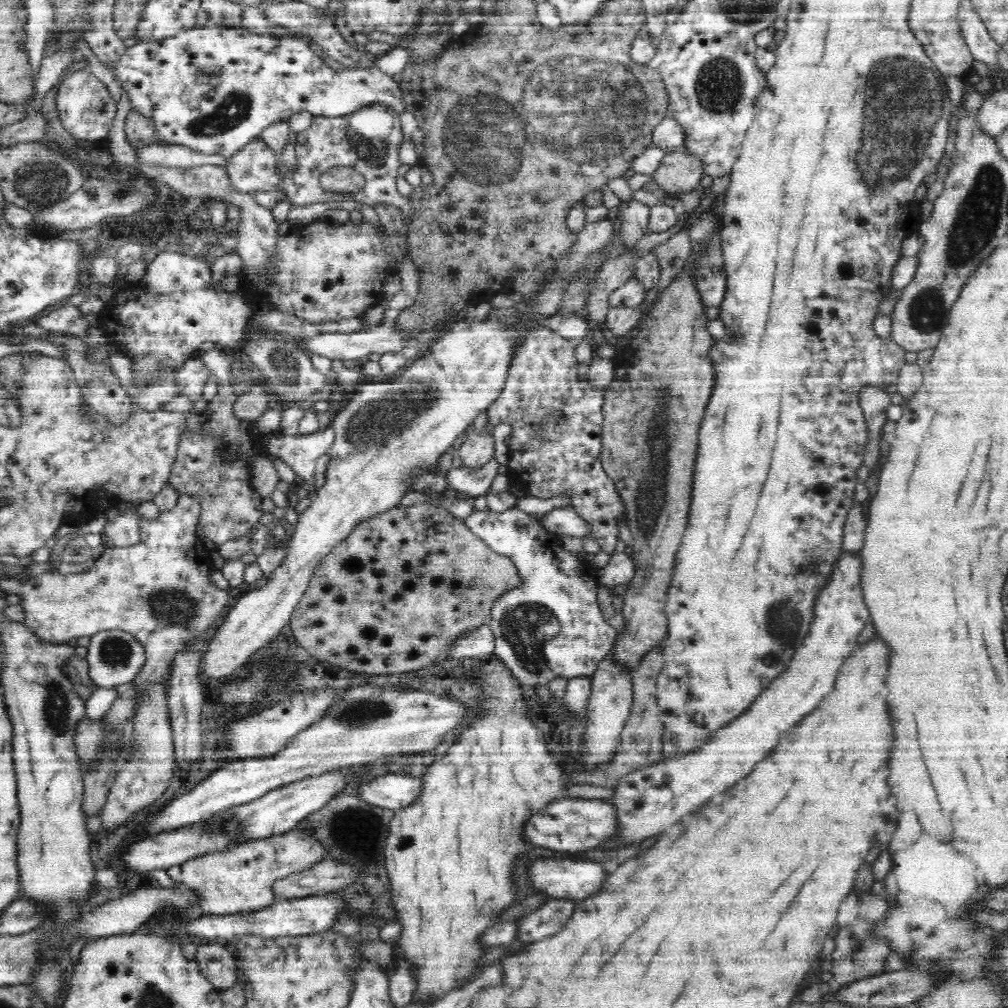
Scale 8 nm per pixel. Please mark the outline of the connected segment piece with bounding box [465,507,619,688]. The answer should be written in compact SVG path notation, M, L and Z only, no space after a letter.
M516 507L504 512L492 512L488 508L474 510L465 519L465 526L494 552L512 559L517 568L520 584L502 593L486 623L495 637L495 655L520 682L520 686L538 688L548 686L551 680L558 677L570 680L592 676L600 661L612 651L619 631L602 616L600 603L596 602L596 582L580 570L582 564L578 558L562 548L561 536L548 532L541 520Z

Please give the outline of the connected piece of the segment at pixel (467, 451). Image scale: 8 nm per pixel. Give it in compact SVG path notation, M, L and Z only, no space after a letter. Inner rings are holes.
M486 430L476 432L472 431L458 443L458 452L456 457L459 458L462 468L472 470L474 468L482 468L484 464L494 459L494 437Z

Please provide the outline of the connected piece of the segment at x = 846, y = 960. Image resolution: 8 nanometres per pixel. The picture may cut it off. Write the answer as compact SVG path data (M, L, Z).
M852 890L838 912L834 942L836 950L832 952L832 969L834 979L840 985L849 985L864 978L872 978L885 973L885 965L892 947L886 941L877 940L873 936L873 926L876 921L884 920L889 913L889 904L884 895Z

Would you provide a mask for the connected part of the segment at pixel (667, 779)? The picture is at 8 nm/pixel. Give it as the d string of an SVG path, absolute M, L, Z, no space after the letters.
M843 552L843 556L832 568L832 576L829 584L824 588L816 600L815 620L812 620L811 628L808 630L806 639L803 640L804 648L796 650L794 660L789 664L788 670L784 670L780 678L776 678L752 704L748 711L743 711L739 718L732 723L726 724L720 732L712 734L707 744L702 744L700 748L686 752L684 756L676 758L666 758L652 765L644 766L642 770L632 771L620 778L612 799L604 801L610 802L619 808L619 832L622 846L630 846L642 842L648 836L654 836L662 832L668 826L676 824L676 820L682 820L692 808L700 808L704 800L710 800L716 792L724 792L724 788L730 788L736 784L736 780L742 780L758 760L764 760L768 752L776 744L780 744L780 734L784 734L788 728L796 726L806 712L812 712L828 692L834 688L834 680L838 674L838 668L842 666L844 658L850 656L850 652L858 646L858 636L860 630L872 622L870 611L862 597L861 588L861 556L858 552Z

